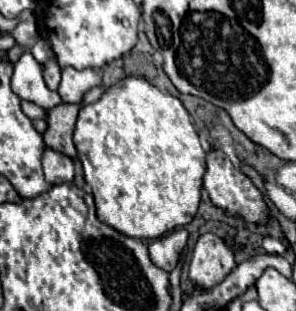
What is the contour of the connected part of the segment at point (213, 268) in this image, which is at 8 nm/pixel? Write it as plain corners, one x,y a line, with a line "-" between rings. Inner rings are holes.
204,233
190,257
190,279
202,289
210,289
236,267
234,257
236,249
230,243
214,233

